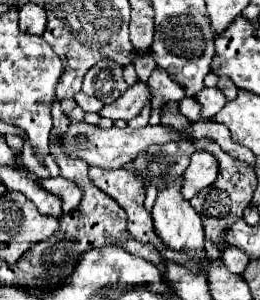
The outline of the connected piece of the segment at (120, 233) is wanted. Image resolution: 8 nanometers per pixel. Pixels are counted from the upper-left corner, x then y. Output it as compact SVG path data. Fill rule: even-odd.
M53 100L53 134L49 138L51 142L51 156L55 158L55 162L61 168L61 176L67 178L69 182L75 182L81 190L83 190L83 200L79 204L77 210L73 210L71 216L63 216L59 222L59 232L55 232L51 238L37 242L37 246L33 250L37 250L37 256L33 256L33 270L53 270L53 276L71 276L73 270L77 268L77 262L81 260L81 256L91 250L91 248L103 248L103 246L125 246L127 252L141 256L145 260L149 260L151 264L161 264L161 252L149 244L149 242L137 242L127 230L125 230L125 210L121 210L121 206L117 206L117 202L113 202L105 192L97 190L97 186L93 186L93 182L89 182L87 170L89 166L85 166L85 162L75 160L75 158L67 158L61 150L59 150L59 138L65 132L65 126L69 124L67 116L63 114L59 100Z

